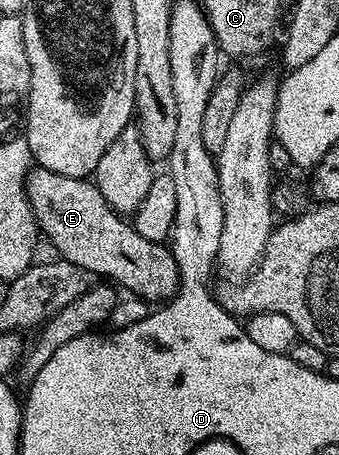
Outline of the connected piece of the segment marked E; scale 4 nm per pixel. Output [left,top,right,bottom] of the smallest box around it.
[23,166,179,302]

